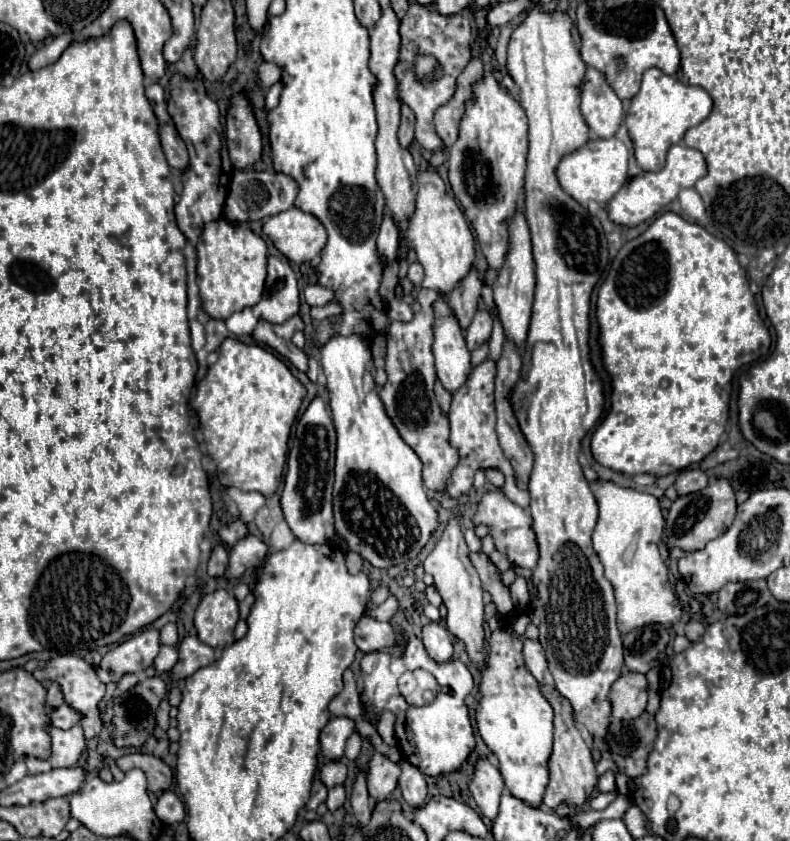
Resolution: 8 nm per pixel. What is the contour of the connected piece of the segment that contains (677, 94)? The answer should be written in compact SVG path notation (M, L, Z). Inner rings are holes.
M651 68L643 74L641 90L633 96L629 112L625 116L625 124L629 128L629 136L635 148L637 164L643 170L657 172L665 166L665 154L671 146L679 144L685 132L697 124L701 124L713 108L713 100L699 86L687 86L679 82L675 76L667 76L663 70Z

